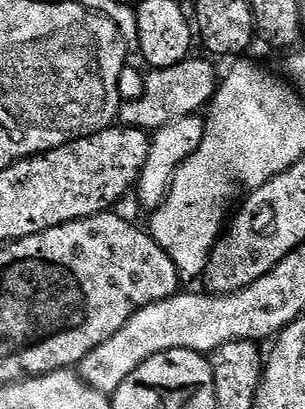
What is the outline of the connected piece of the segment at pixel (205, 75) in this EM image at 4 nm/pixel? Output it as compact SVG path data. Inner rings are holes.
M191 56L172 68L151 69L145 75L143 94L123 105L120 111L121 125L135 130L155 132L178 118L197 115L214 97L219 83L220 74L214 71L213 64L197 56Z

